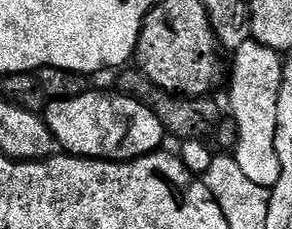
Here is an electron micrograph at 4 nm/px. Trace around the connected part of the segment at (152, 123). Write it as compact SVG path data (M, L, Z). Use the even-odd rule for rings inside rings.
M89 92L77 98L67 98L66 100L52 100L47 103L42 115L47 122L50 132L56 138L57 147L64 146L69 155L77 158L99 158L110 162L131 162L133 158L145 158L147 154L157 153L160 146L166 139L166 131L158 116L150 112L138 100L128 98L125 94L113 92L113 94L95 94Z

